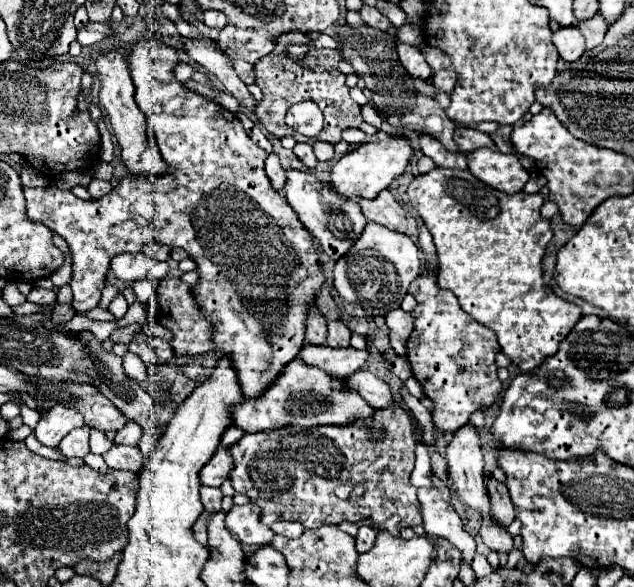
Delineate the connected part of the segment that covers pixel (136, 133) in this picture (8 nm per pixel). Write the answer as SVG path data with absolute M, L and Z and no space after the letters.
M116 49L116 51L110 51L110 53L102 55L102 57L98 57L96 67L98 67L98 81L102 83L102 87L100 87L100 103L108 111L108 117L110 117L112 129L114 129L114 133L118 137L118 143L122 147L122 159L124 159L128 171L132 175L144 175L148 179L156 179L156 177L168 173L168 165L164 163L164 159L162 159L162 155L158 151L156 139L148 131L144 113L140 111L140 107L134 101L134 85L132 85L132 79L130 79L128 65L124 61L124 51Z

